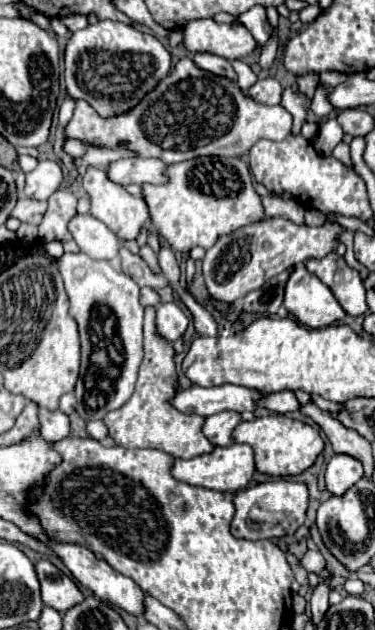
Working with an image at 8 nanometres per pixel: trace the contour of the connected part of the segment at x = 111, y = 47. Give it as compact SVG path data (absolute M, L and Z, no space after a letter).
M101 20L77 30L65 48L65 82L71 98L87 100L101 116L133 108L169 72L171 56L163 44L135 26Z

